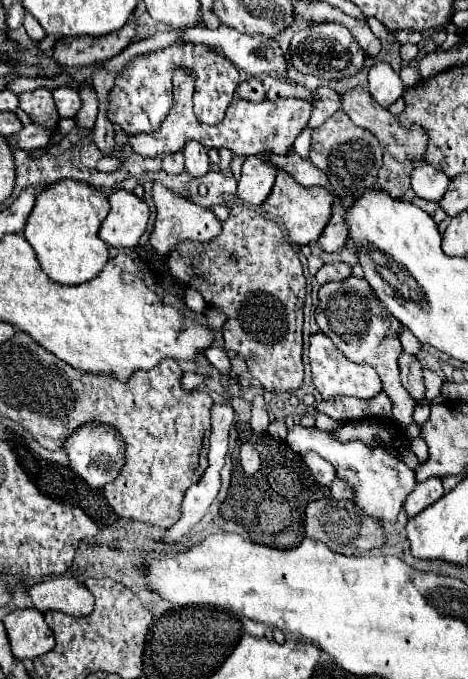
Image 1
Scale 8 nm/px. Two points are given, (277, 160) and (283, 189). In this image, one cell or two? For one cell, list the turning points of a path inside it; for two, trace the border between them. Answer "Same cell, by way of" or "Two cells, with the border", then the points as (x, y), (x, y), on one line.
Two cells, with the border (278, 170), (286, 171), (287, 173), (289, 173), (289, 175), (292, 175), (298, 181), (298, 184), (304, 185), (305, 187), (326, 187)

